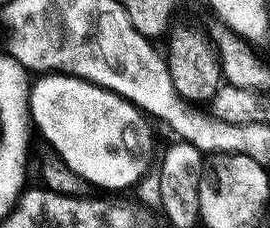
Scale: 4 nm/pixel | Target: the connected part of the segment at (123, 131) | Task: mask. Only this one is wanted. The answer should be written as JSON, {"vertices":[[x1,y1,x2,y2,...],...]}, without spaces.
{"vertices":[[46,73,33,80,30,89,30,117,37,134,39,131,46,138,47,145,51,147,50,151,57,156,61,165,78,174,91,188,103,187,106,190,103,192,106,193,122,193,118,191,125,187,133,188,151,174,152,164,156,159,151,120,133,103,129,103,114,91,97,87,87,79,75,79,73,75]]}

